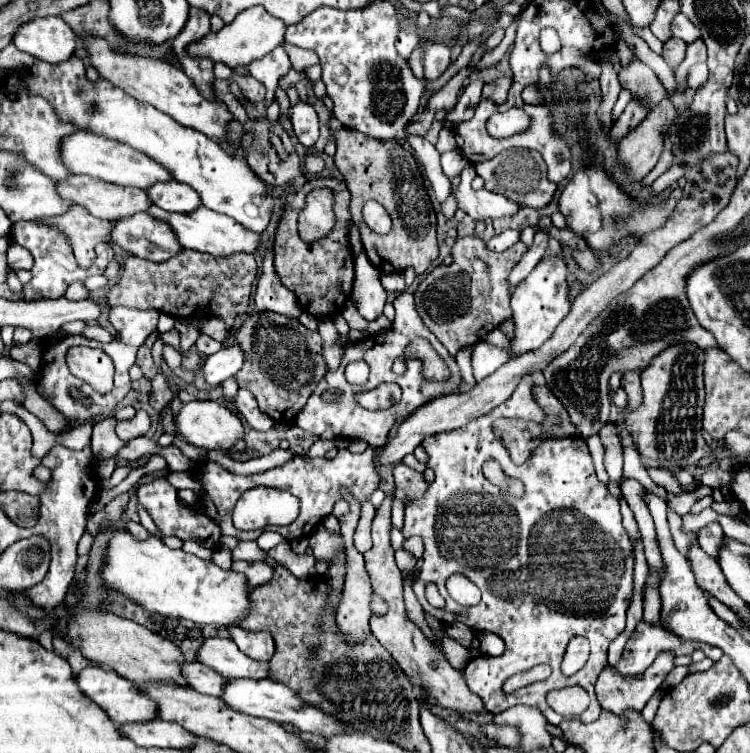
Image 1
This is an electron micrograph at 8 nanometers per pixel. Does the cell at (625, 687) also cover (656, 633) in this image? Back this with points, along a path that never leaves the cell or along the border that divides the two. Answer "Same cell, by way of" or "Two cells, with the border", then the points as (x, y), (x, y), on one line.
Two cells, with the border (611, 666), (612, 671), (617, 676), (640, 678), (646, 673), (647, 668), (653, 664), (655, 658), (660, 653), (671, 651), (676, 656)

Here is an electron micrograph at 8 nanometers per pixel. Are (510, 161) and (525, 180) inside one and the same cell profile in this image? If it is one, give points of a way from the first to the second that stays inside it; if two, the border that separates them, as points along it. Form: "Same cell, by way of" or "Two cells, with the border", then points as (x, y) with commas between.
Same cell, by way of (514, 173)

